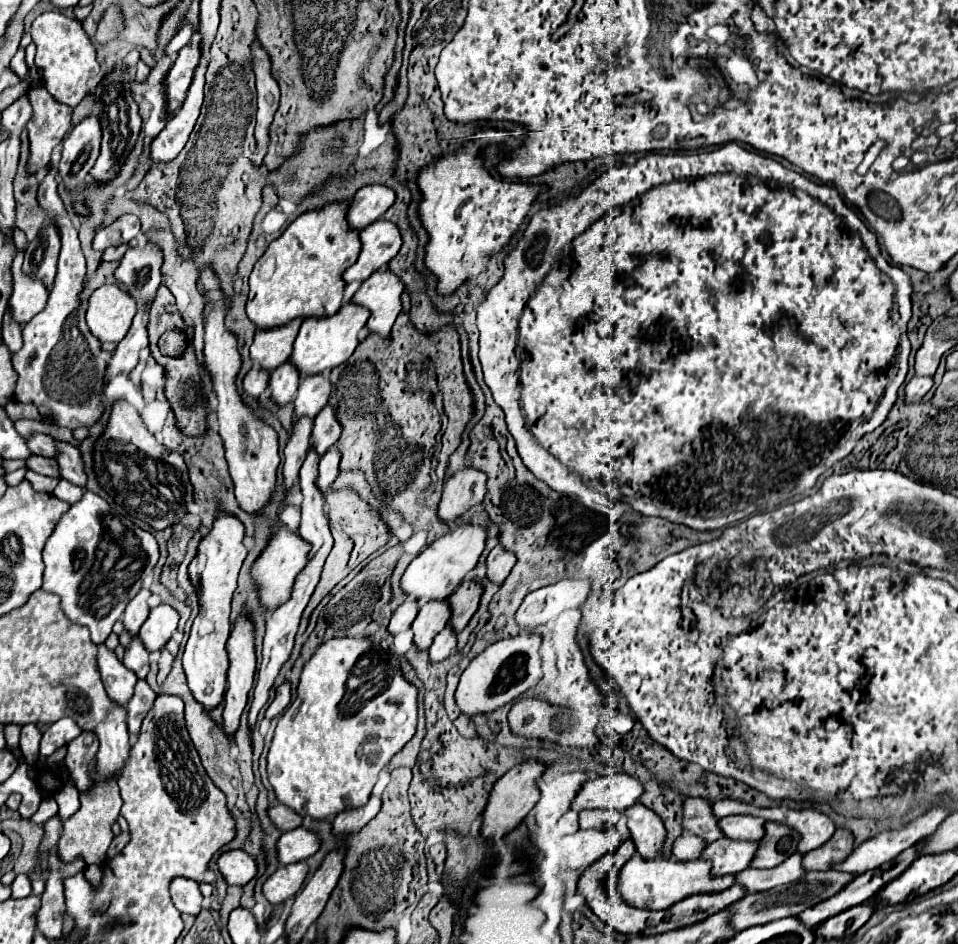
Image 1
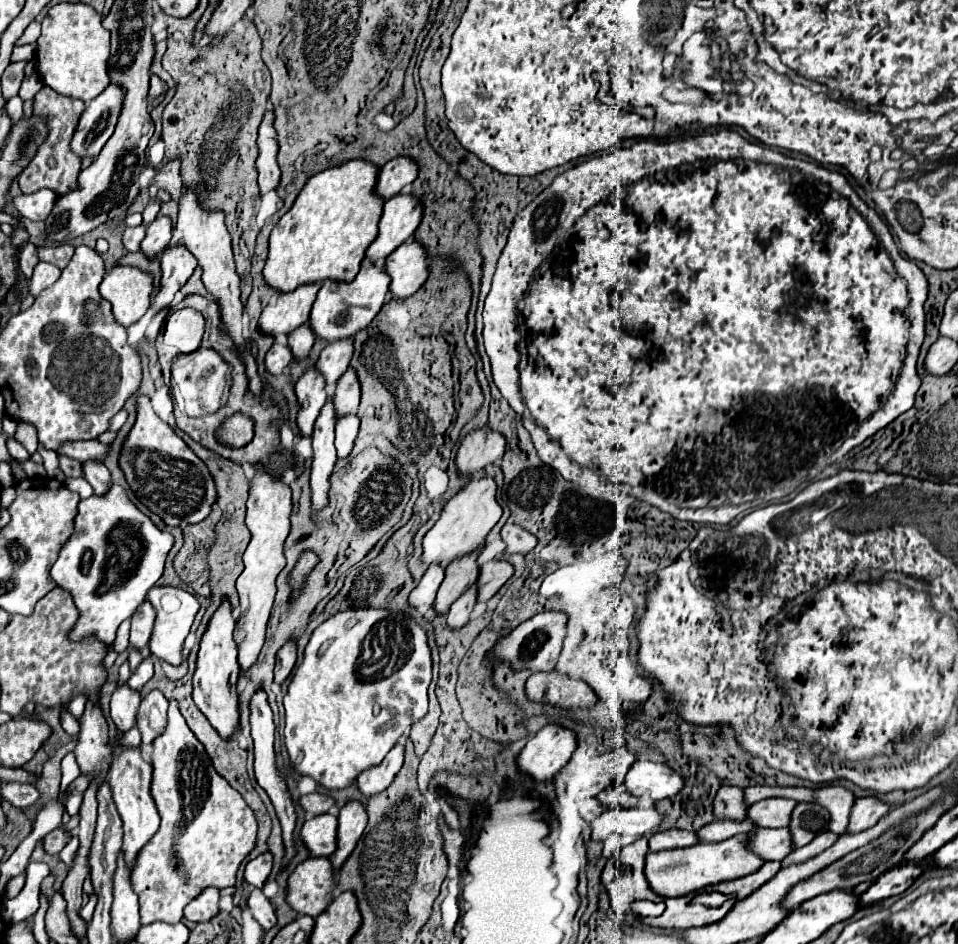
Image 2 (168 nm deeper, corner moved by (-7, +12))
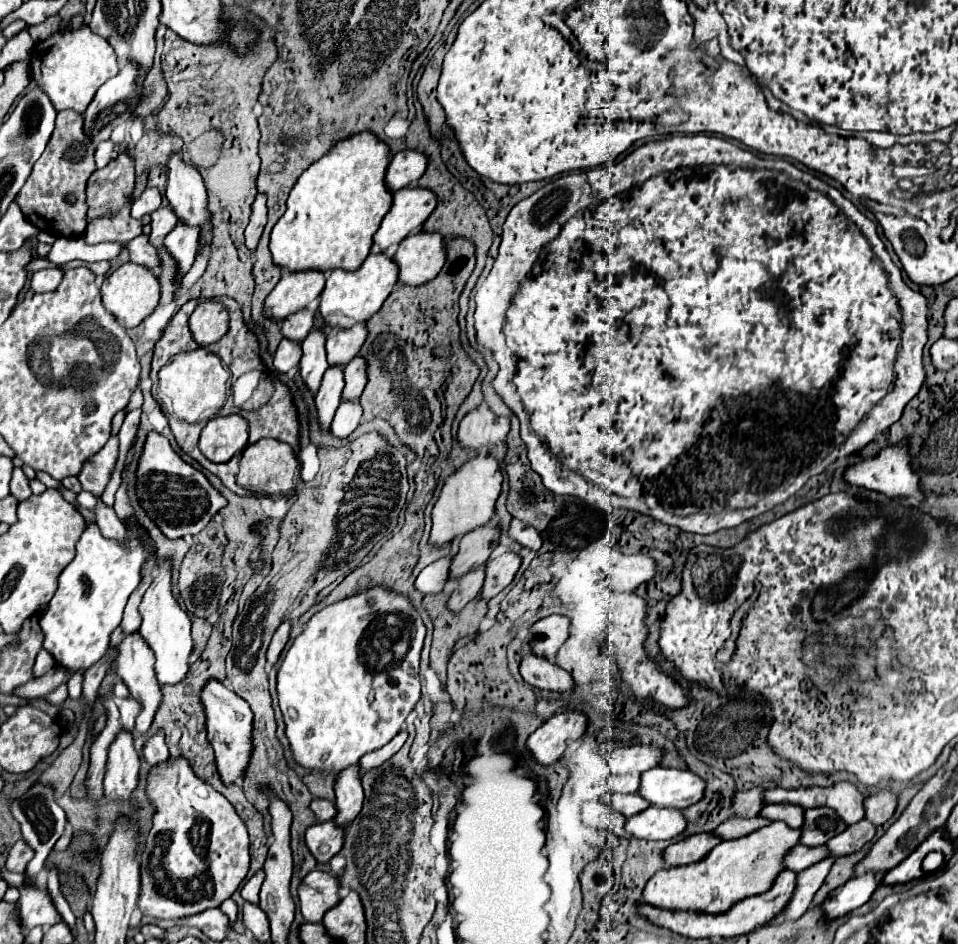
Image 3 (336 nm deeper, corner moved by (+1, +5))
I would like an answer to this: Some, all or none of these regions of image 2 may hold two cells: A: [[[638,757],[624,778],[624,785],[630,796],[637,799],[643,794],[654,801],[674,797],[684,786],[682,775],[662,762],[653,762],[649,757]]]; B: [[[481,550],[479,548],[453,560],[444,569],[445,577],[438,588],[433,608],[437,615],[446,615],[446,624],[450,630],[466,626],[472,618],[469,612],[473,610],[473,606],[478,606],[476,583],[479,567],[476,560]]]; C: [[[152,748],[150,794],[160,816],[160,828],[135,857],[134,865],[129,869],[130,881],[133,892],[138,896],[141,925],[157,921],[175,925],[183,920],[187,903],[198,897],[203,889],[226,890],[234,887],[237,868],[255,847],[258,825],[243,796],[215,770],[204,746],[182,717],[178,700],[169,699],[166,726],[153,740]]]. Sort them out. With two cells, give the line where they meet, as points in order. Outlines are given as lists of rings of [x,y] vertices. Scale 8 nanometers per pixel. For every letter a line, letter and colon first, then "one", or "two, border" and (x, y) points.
A: one
B: two, border (475, 585), (471, 585), (457, 598), (445, 611), (446, 614)
C: one

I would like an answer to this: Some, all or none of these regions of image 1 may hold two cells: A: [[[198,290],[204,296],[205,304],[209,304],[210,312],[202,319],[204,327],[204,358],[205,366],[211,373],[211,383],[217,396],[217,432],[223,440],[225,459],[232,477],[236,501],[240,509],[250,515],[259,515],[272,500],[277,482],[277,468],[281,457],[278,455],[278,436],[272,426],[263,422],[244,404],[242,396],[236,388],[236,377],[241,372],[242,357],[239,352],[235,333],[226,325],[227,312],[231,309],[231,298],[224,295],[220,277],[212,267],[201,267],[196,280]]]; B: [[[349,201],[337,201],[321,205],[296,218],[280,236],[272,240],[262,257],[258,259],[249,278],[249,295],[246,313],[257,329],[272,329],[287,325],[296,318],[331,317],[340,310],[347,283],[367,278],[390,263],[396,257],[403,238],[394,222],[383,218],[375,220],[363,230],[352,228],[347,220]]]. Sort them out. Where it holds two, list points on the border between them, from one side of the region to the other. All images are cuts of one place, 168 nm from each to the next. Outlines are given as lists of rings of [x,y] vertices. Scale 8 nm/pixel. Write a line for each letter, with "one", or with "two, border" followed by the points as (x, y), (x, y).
A: one
B: two, border (359, 230), (360, 251), (356, 259), (342, 275), (347, 282)

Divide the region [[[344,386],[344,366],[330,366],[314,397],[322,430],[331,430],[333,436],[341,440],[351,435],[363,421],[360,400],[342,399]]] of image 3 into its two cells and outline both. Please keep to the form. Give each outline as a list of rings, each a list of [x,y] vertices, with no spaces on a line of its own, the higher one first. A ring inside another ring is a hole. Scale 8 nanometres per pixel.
[[[334,365],[327,368],[314,397],[318,423],[322,430],[330,430],[336,409],[342,400],[344,386],[344,366]]]
[[[342,399],[336,409],[330,430],[335,438],[341,440],[351,435],[360,422],[362,422],[363,409],[360,400],[351,401]]]

